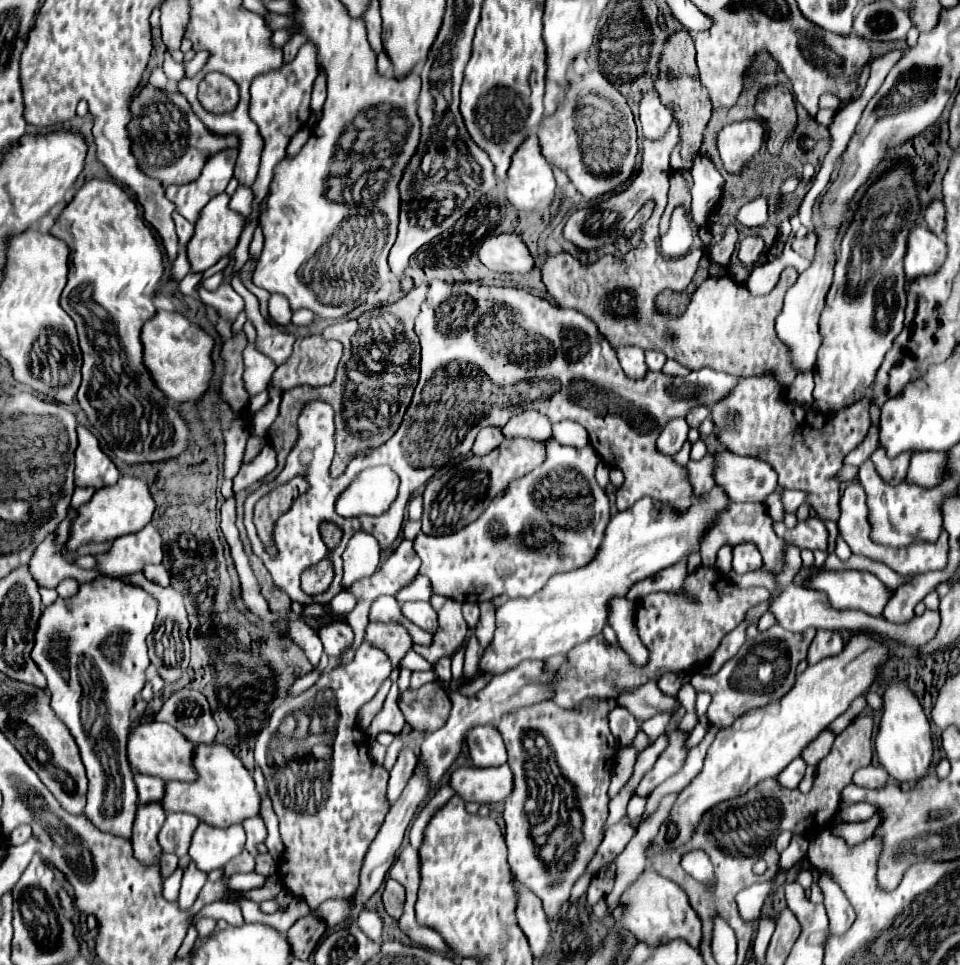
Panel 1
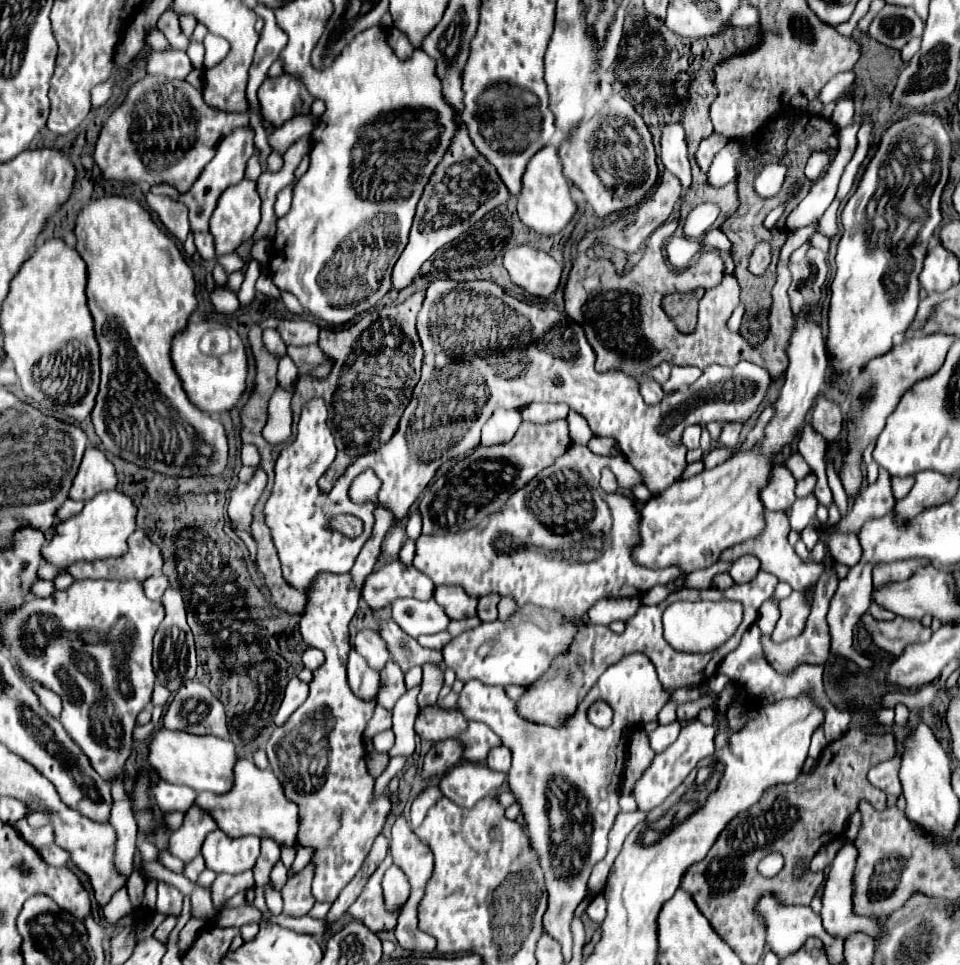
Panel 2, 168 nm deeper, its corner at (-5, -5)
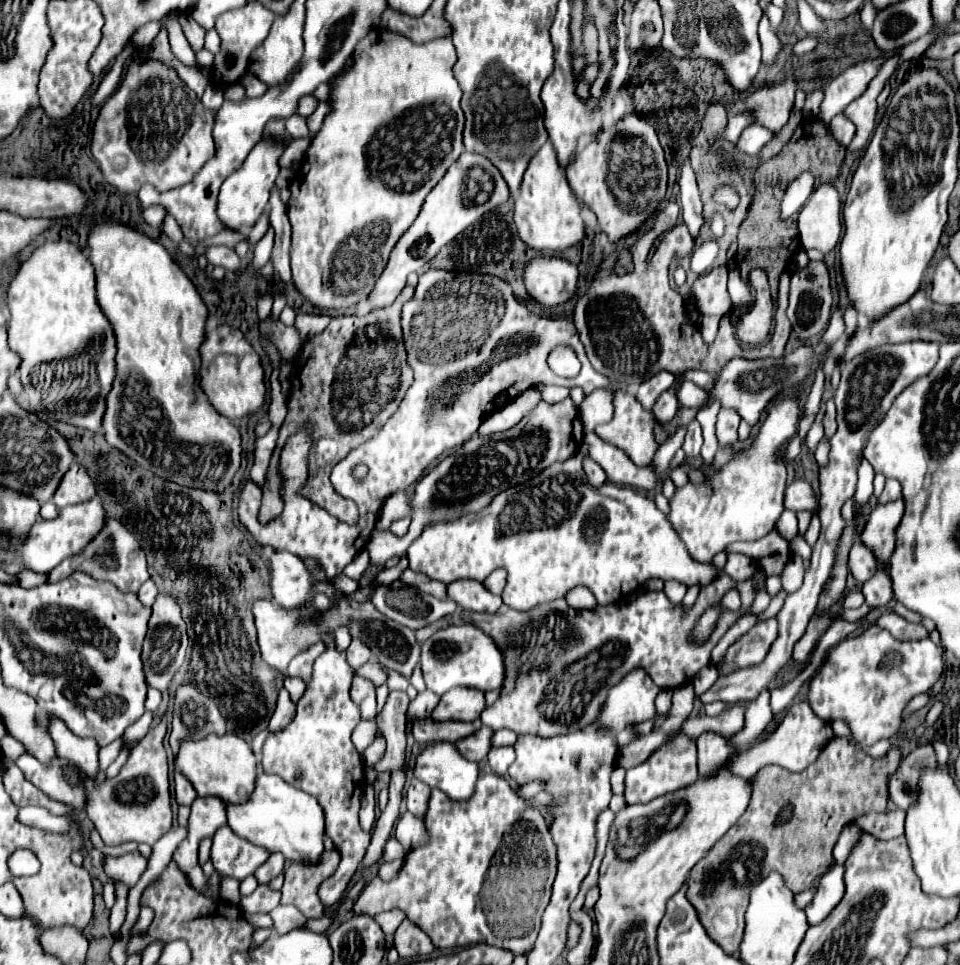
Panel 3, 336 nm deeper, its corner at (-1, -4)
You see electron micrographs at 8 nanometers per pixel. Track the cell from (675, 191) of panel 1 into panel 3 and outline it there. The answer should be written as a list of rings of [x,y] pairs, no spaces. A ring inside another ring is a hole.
[[[711,103],[709,109],[707,109],[707,115],[701,123],[701,131],[697,135],[697,139],[693,141],[693,149],[691,149],[691,165],[693,165],[693,171],[697,173],[697,183],[699,183],[699,189],[701,189],[701,199],[705,203],[705,213],[707,213],[707,219],[711,219],[715,213],[719,213],[725,221],[725,235],[723,239],[719,239],[719,259],[723,259],[725,251],[729,249],[729,245],[733,241],[737,241],[737,233],[739,233],[739,225],[745,221],[747,217],[747,209],[749,209],[749,203],[753,199],[753,193],[755,193],[755,185],[753,185],[753,175],[759,167],[759,163],[765,159],[765,151],[761,151],[757,157],[755,155],[743,155],[737,151],[737,147],[733,143],[727,143],[721,145],[721,141],[717,141],[719,145],[709,145],[709,139],[715,137],[721,129],[723,129],[723,111],[725,107],[721,103]],[[719,185],[729,185],[737,195],[739,195],[739,205],[735,209],[727,209],[725,205],[719,205],[713,201],[713,193]]]

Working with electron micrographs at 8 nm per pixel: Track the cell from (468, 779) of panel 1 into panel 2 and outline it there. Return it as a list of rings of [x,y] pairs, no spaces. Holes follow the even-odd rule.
[[[463,760],[455,764],[451,772],[447,772],[441,778],[439,788],[457,806],[471,808],[475,806],[475,802],[479,802],[487,794],[501,790],[501,786],[507,780],[505,776],[507,774],[489,770],[485,764],[473,764],[473,762]]]

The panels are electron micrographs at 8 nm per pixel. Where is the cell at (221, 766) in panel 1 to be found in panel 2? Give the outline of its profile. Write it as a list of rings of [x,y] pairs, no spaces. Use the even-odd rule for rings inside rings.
[[[237,758],[233,766],[233,790],[227,794],[197,794],[197,806],[207,810],[219,830],[223,830],[231,838],[239,836],[259,836],[259,838],[273,838],[277,844],[295,846],[297,840],[297,806],[289,802],[283,794],[283,786],[279,778],[271,770],[259,770],[253,762],[245,758]]]

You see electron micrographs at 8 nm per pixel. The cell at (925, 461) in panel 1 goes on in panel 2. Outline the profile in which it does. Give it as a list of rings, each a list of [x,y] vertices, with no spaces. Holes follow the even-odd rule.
[[[907,476],[907,478],[893,478],[893,492],[895,492],[895,498],[901,500],[909,494],[909,490],[913,488],[915,484],[915,476]]]

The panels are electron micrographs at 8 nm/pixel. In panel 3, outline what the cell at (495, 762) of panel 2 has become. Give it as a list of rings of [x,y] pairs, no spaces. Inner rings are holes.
[[[495,747],[495,749],[491,749],[487,761],[489,761],[489,767],[497,775],[505,775],[509,765],[515,761],[515,749],[513,747]]]

